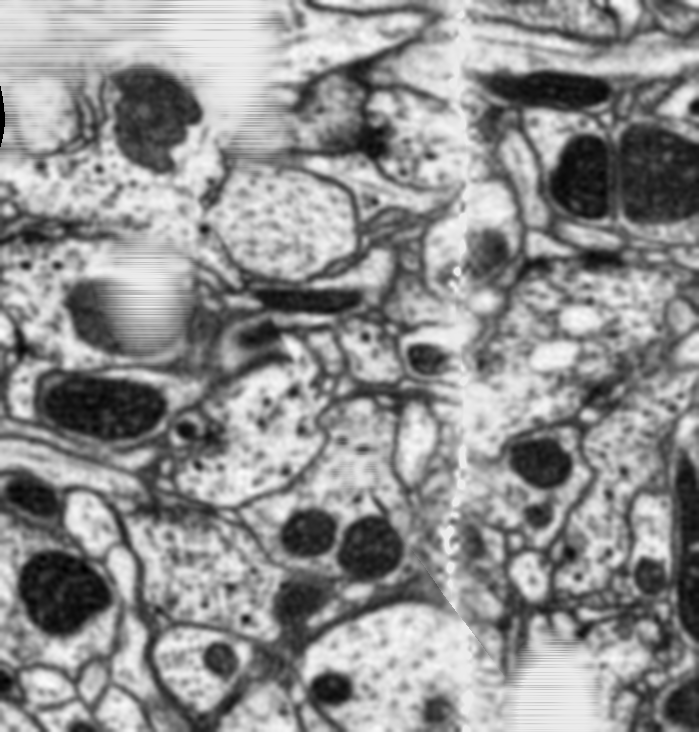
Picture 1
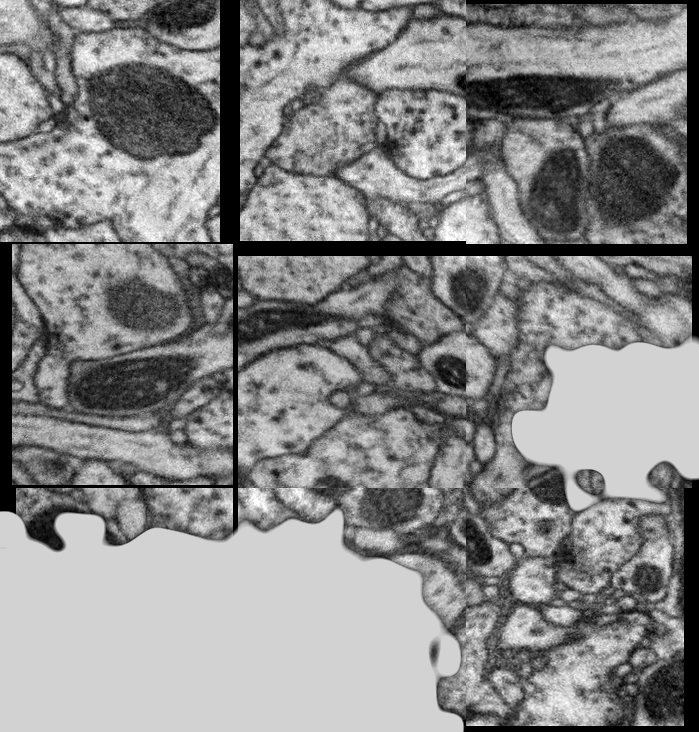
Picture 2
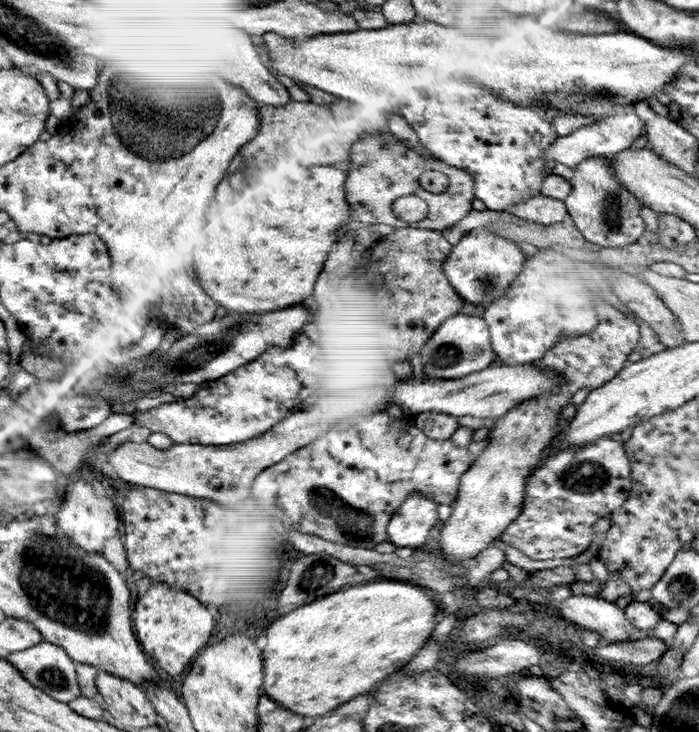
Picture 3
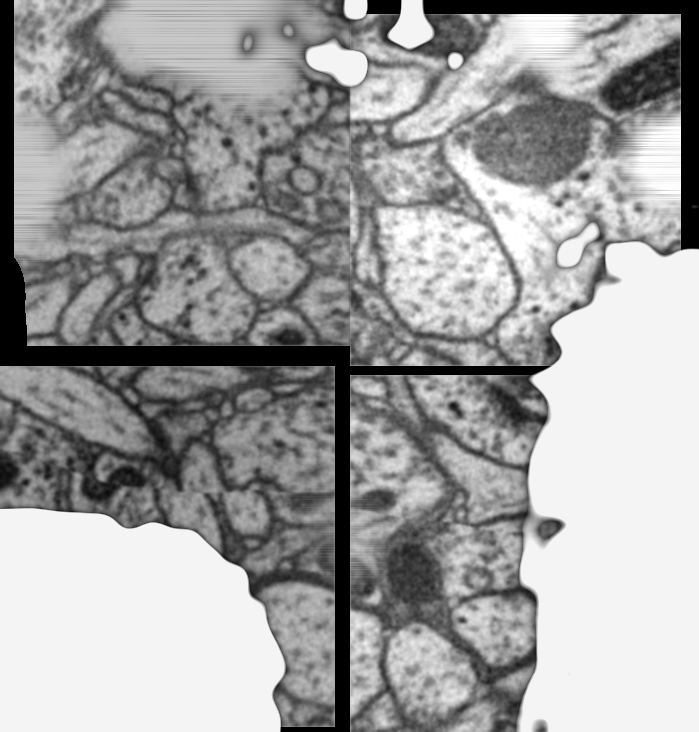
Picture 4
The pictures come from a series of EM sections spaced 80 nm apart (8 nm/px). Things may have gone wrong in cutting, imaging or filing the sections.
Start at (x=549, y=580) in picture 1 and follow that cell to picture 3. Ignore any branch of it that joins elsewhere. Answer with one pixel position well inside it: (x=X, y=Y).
(x=592, y=613)

